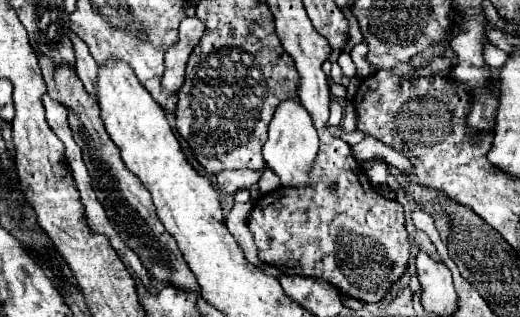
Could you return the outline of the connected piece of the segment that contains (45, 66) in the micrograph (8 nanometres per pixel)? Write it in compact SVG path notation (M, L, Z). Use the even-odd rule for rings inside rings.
M40 58L40 68L48 86L50 98L58 100L62 106L68 108L68 120L70 120L70 130L74 134L74 140L82 148L82 156L86 162L86 168L92 178L92 188L96 192L96 198L100 204L106 208L106 214L114 226L114 230L120 234L120 238L138 254L146 270L152 274L152 278L160 282L174 284L176 288L182 290L198 290L198 282L194 274L190 274L190 268L186 266L186 260L182 258L182 252L178 250L174 238L166 232L162 222L156 216L152 198L148 190L142 186L142 182L124 166L120 158L120 150L116 144L110 140L102 120L100 120L100 106L94 96L90 96L82 82L78 80L76 72L68 66L54 68L48 58Z

